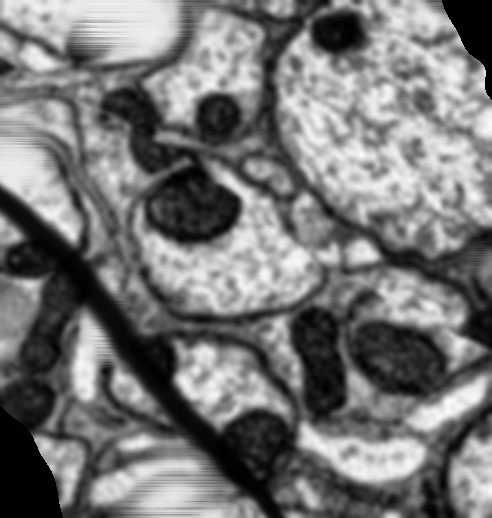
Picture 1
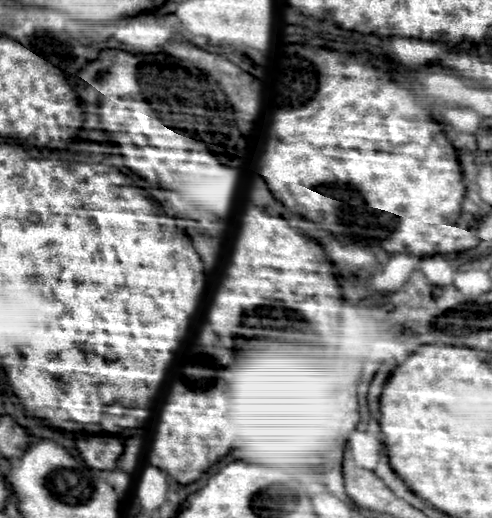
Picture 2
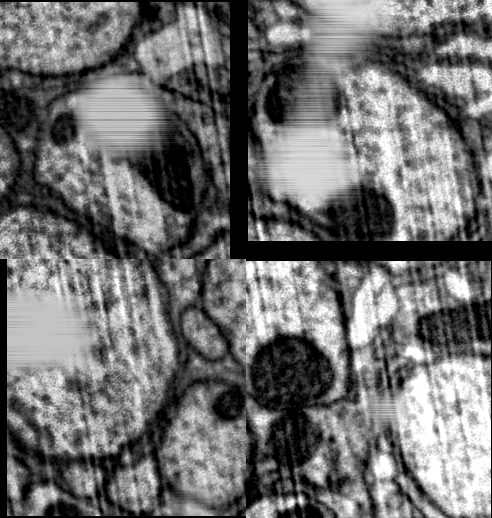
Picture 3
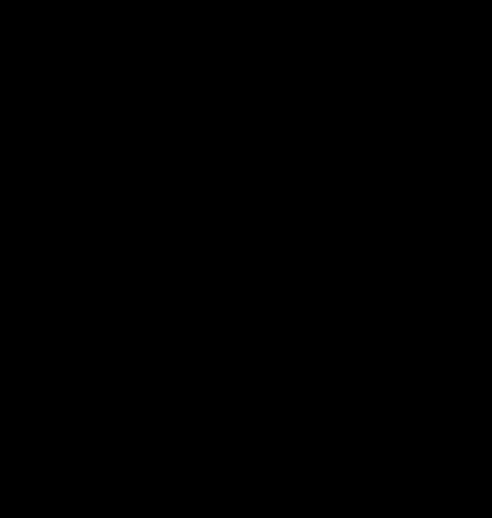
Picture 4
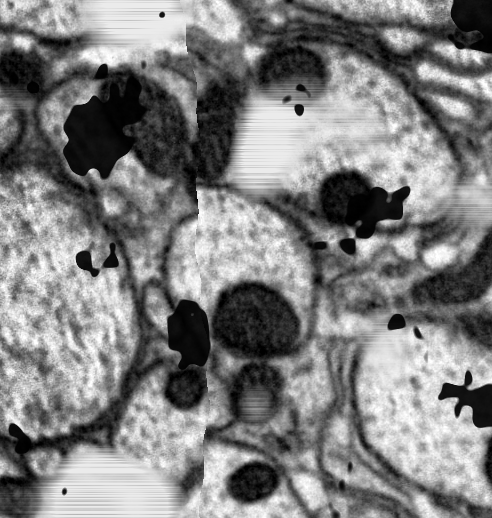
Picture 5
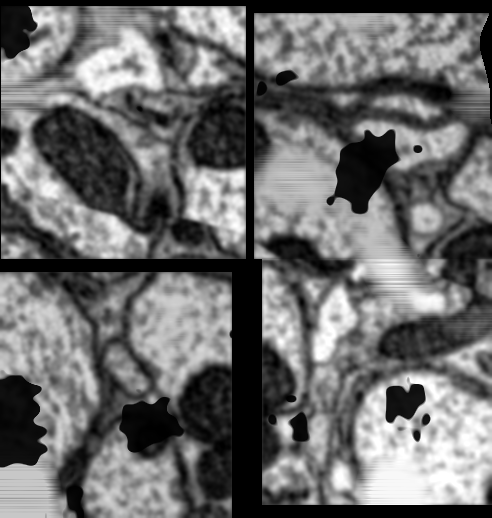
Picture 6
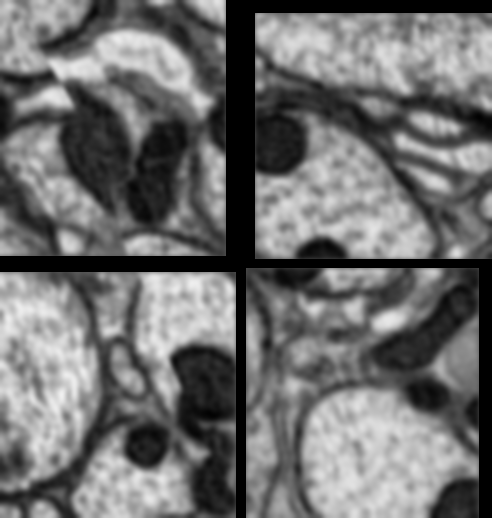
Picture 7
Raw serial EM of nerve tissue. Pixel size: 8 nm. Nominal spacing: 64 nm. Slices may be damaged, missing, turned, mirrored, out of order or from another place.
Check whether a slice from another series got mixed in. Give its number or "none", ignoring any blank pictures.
none

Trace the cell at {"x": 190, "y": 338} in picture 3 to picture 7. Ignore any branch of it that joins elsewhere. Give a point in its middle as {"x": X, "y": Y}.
{"x": 121, "y": 364}

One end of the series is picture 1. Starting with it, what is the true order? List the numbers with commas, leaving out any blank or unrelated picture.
1, 7, 5, 2, 6, 3

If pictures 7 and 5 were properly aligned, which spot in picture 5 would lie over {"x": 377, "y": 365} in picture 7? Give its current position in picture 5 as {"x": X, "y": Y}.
{"x": 430, "y": 298}

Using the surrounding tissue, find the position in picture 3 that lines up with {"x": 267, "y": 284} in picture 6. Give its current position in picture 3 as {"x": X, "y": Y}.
{"x": 305, "y": 272}

